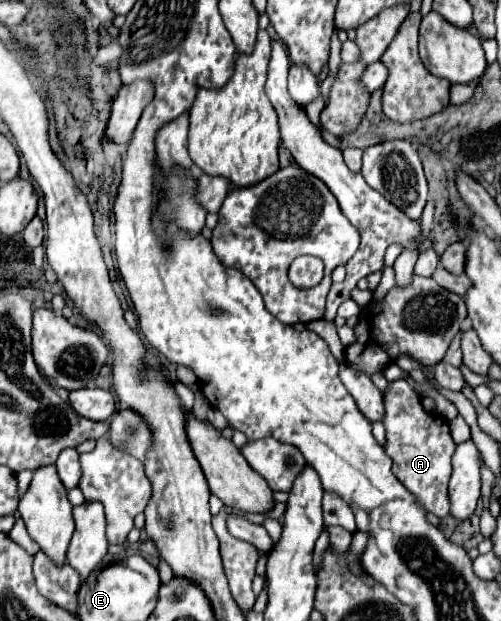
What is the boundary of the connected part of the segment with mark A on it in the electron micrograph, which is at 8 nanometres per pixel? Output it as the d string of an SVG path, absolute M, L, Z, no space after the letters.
M405 380L389 382L387 390L383 392L385 402L385 452L393 460L393 474L401 480L401 484L413 492L425 510L433 512L439 518L449 516L449 494L447 482L451 476L451 456L455 452L455 442L449 432L449 422L435 414L425 412L421 398Z

